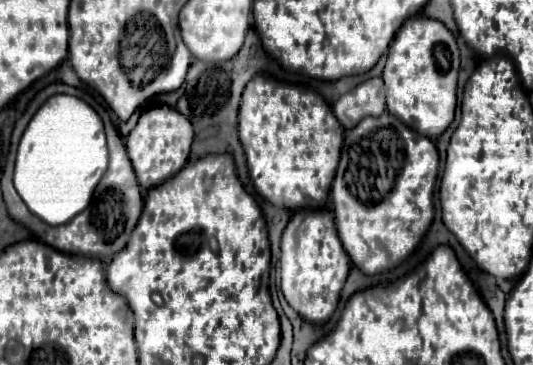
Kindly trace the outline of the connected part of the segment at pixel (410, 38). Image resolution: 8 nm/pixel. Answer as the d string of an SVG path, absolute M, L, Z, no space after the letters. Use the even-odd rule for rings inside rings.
M427 16L409 18L387 52L387 64L381 74L387 90L387 112L413 126L419 134L437 140L453 122L457 108L459 48L455 36L439 20Z

